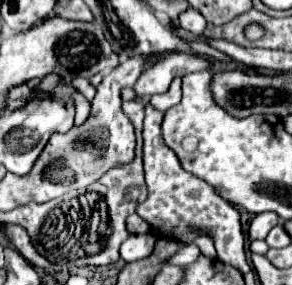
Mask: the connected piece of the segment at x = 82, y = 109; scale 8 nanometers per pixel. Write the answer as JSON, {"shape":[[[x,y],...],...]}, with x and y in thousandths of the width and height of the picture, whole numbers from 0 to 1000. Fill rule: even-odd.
{"shape":[[[271,330],[271,337],[257,337],[257,344],[264,344],[264,407],[257,407],[257,435],[277,442],[277,435],[305,414],[305,400],[312,400],[312,365],[305,365],[298,344],[284,344],[284,330]]]}

